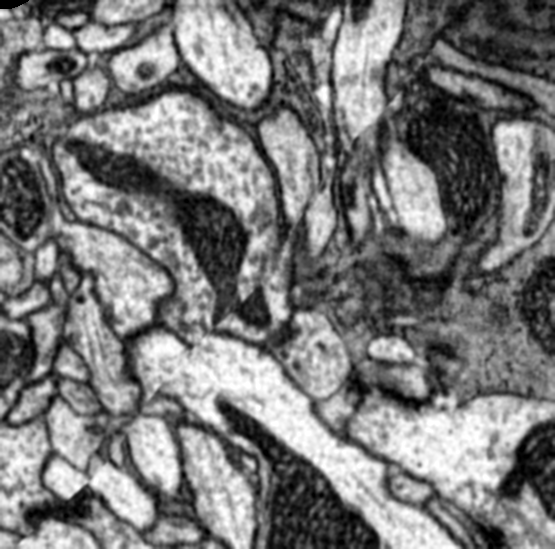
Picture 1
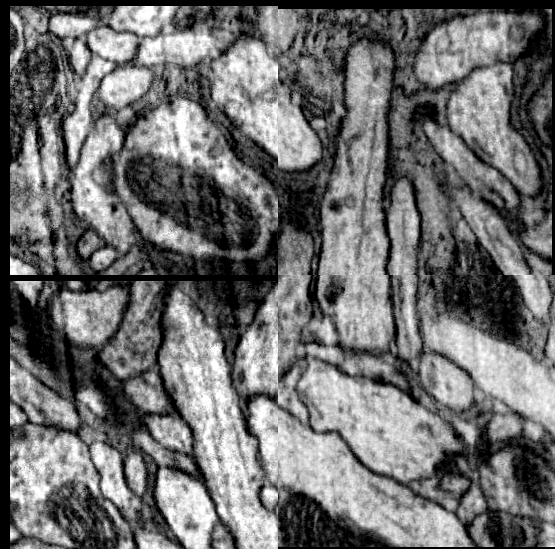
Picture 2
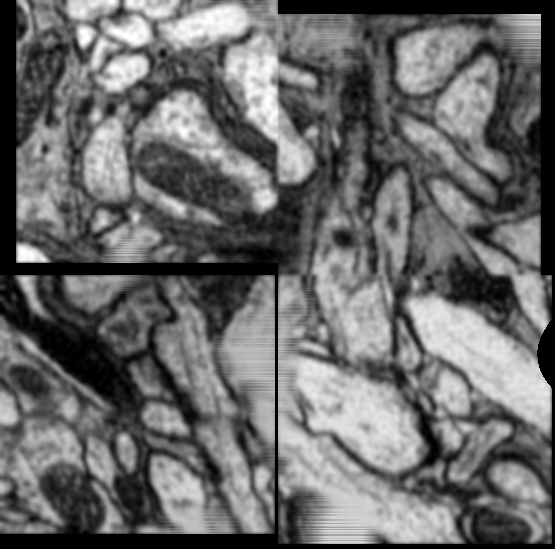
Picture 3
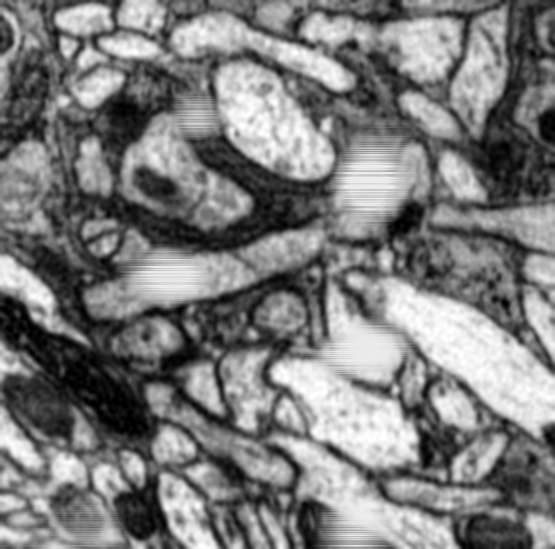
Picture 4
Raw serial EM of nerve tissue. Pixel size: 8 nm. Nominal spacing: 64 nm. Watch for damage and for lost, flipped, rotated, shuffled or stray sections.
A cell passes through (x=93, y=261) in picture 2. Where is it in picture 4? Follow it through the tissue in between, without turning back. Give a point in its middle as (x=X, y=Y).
(x=105, y=245)

